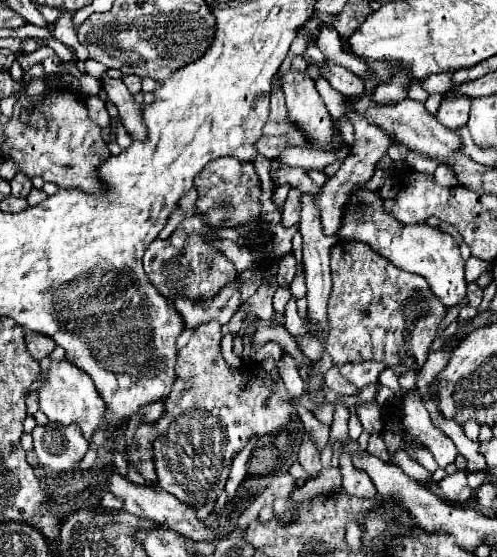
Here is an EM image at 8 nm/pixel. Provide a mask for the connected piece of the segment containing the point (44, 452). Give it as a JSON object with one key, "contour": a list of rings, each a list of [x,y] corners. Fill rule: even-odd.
{"contour":[[[47,423],[43,427],[37,425],[31,435],[39,463],[53,471],[75,469],[89,449],[89,441],[75,423]]]}

